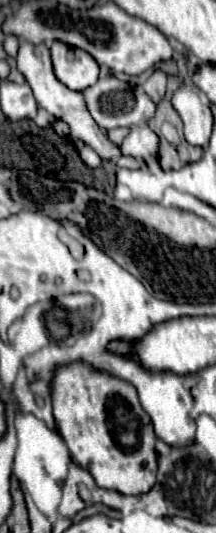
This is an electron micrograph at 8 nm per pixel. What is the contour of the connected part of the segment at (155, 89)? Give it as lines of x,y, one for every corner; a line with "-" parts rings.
155,71
155,73
143,83
145,93
149,95
149,99
151,99
153,103
159,103
159,101
163,99
163,95
165,95
165,85
167,85
167,75
161,73
161,71

